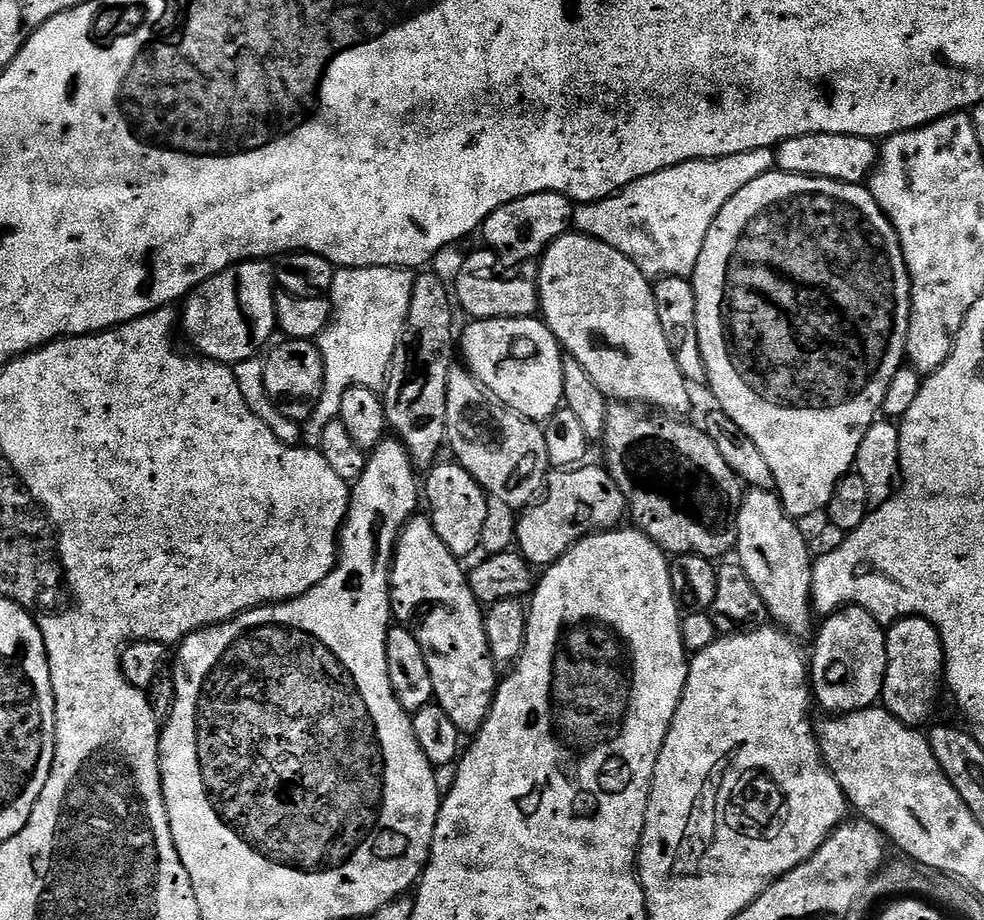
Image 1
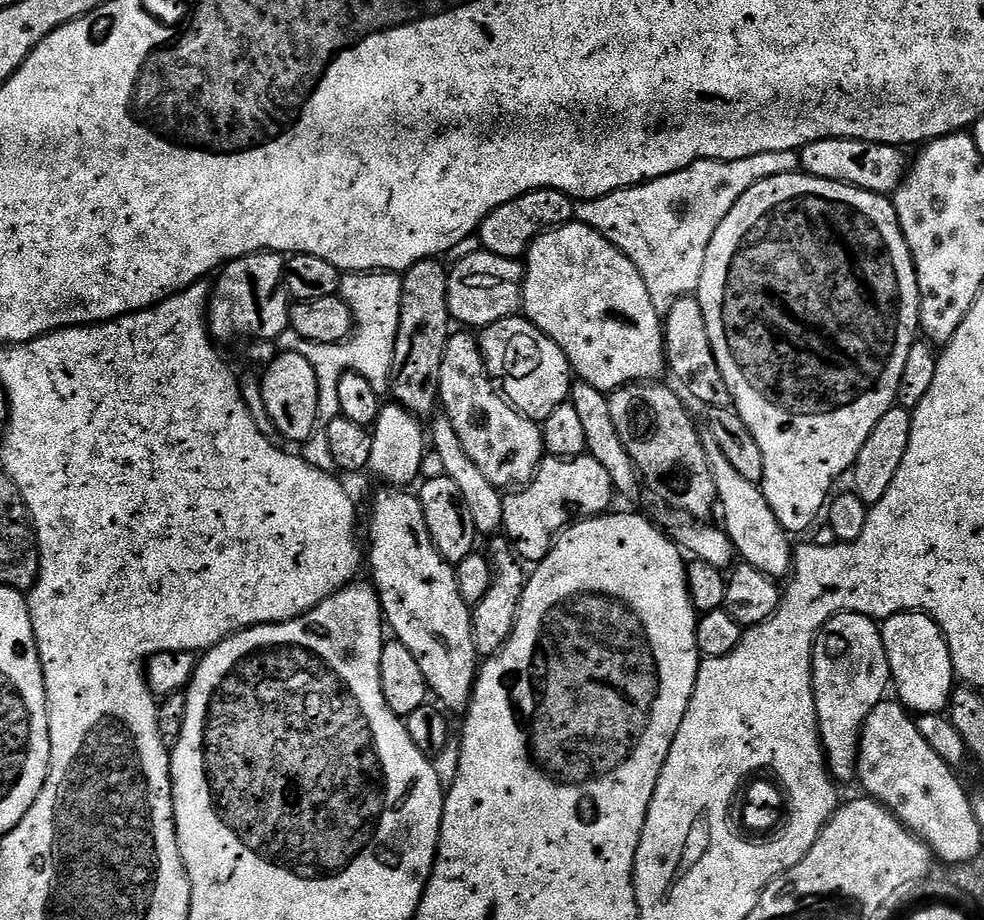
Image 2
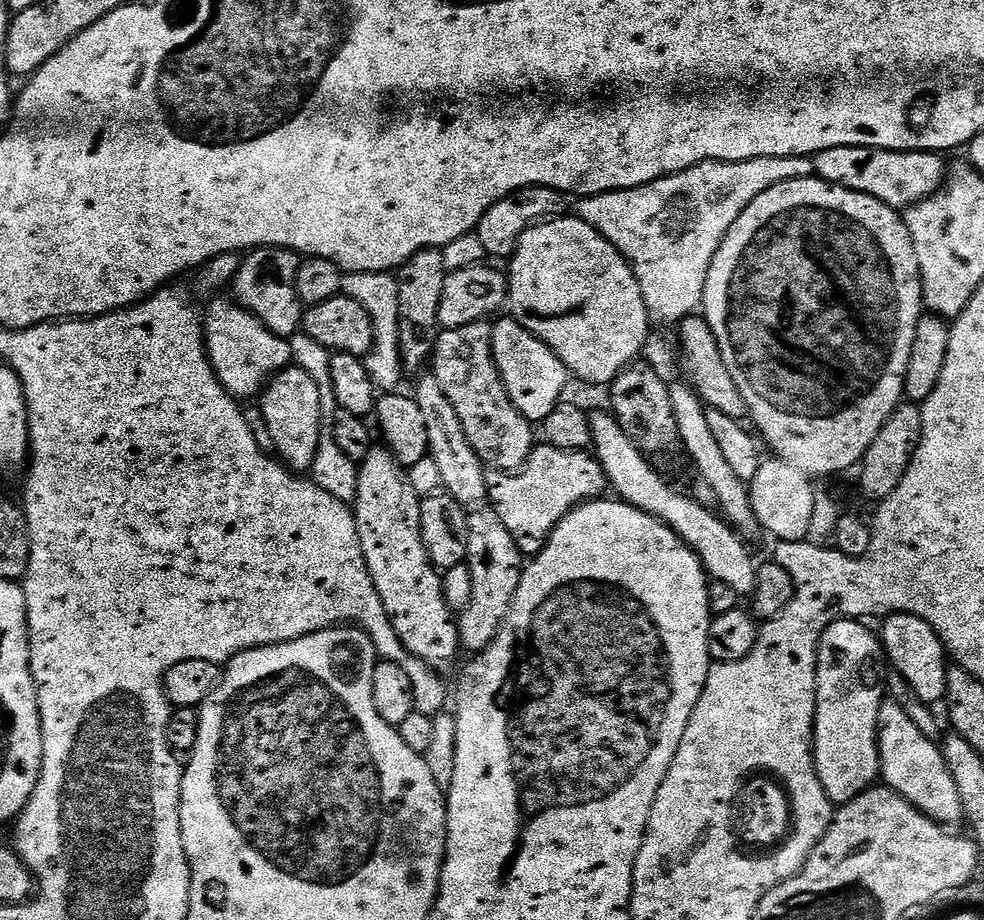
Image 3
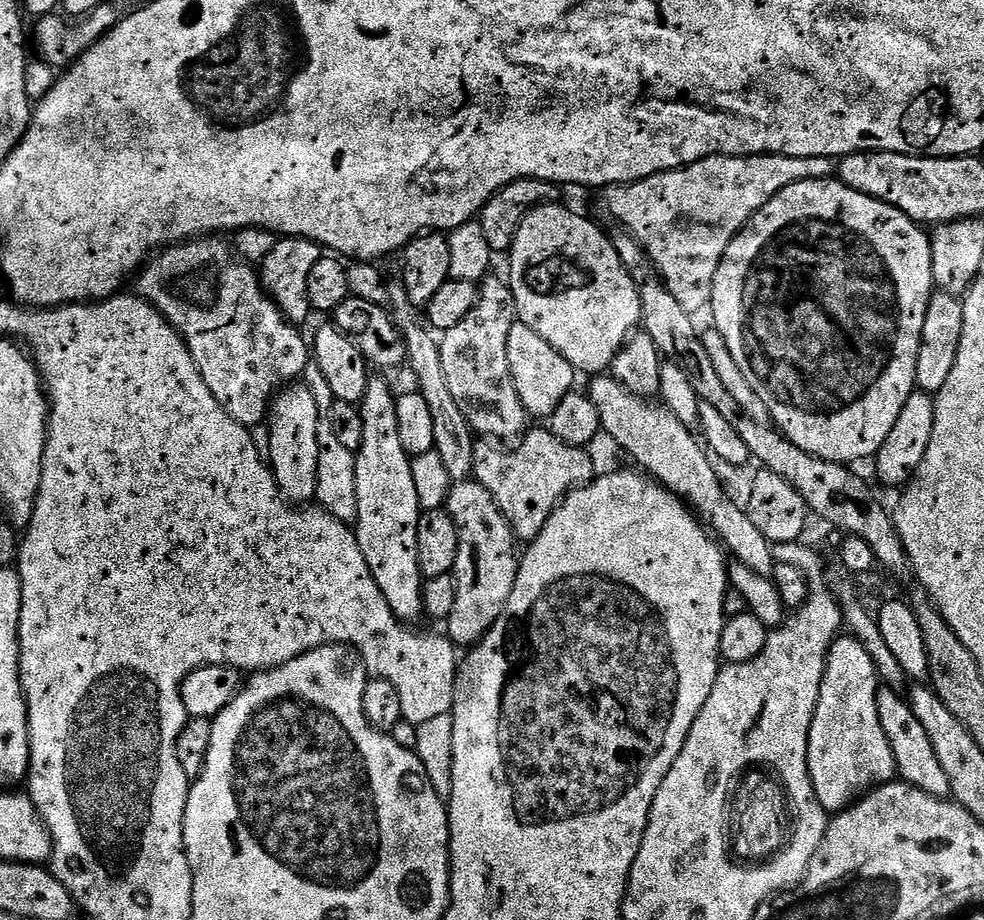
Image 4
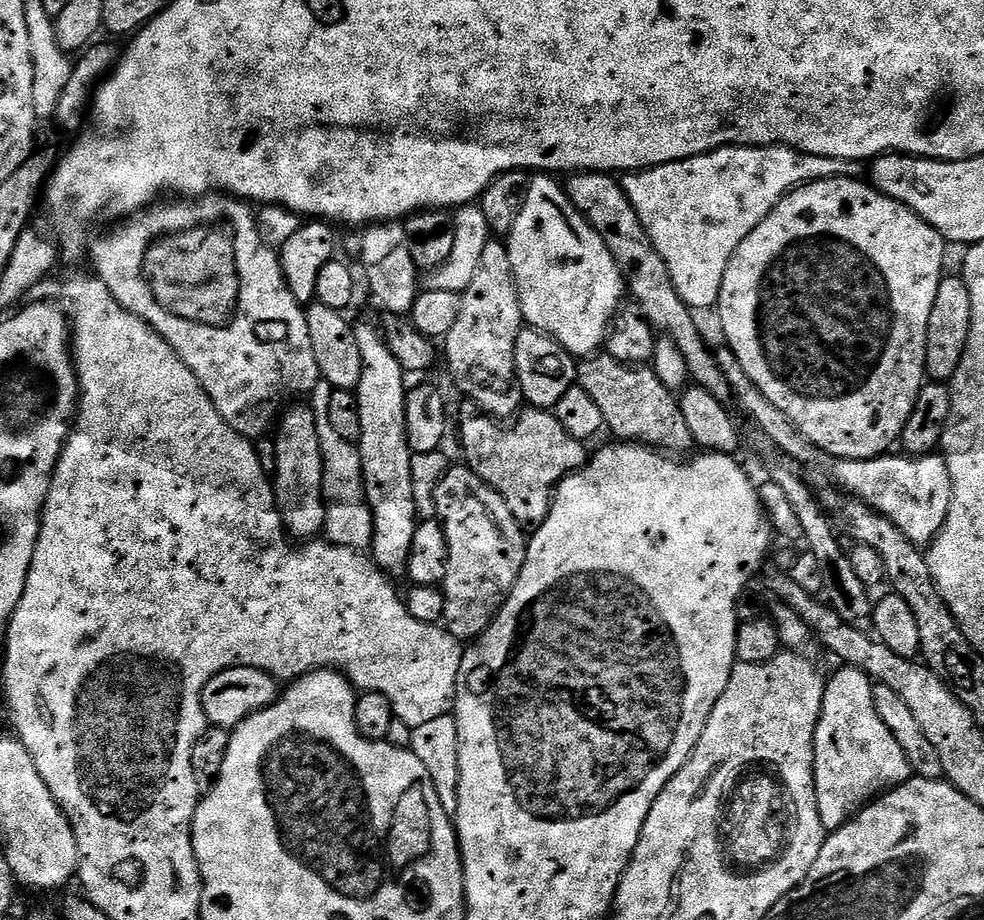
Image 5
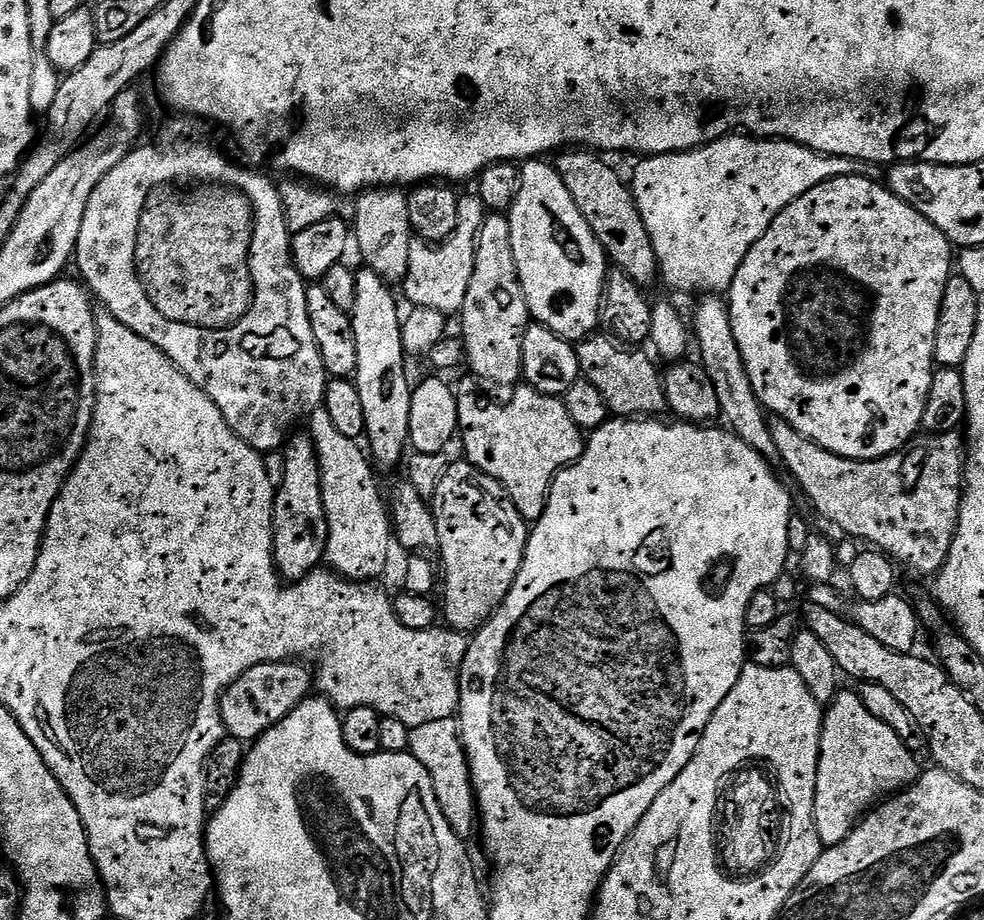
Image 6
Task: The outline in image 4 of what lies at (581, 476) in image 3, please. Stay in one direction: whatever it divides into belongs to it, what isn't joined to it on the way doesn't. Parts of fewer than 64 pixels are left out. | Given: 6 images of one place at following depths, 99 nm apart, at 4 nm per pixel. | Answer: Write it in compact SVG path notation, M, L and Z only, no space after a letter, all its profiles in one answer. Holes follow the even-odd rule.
M547 427L534 428L525 431L513 452L499 452L488 442L477 443L474 450L472 476L496 498L506 522L510 522L512 532L520 542L536 540L560 501L577 486L591 484L598 472L591 451L554 438Z

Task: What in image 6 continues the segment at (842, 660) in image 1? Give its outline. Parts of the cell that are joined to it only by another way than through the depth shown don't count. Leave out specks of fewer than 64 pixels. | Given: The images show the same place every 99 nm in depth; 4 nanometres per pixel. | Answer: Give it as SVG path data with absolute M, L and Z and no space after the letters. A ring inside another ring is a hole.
M837 691L832 703L827 705L820 731L814 826L824 846L842 842L873 805L912 787L922 771L922 765L905 740L862 706L859 691L844 691Z

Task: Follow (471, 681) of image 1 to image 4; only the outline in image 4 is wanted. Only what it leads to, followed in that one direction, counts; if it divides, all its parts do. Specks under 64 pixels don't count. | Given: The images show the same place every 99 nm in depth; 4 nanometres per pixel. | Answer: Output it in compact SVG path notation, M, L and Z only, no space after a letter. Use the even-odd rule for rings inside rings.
M376 374L369 379L366 394L358 405L362 414L363 433L362 446L356 453L358 514L354 521L354 531L358 546L362 546L362 558L366 558L366 566L370 566L370 574L374 574L374 582L378 582L378 590L382 590L382 598L386 598L396 619L401 622L416 622L412 620L424 616L422 592L425 579L420 575L418 554L418 518L422 511L420 488L416 485L415 474L412 473L413 457L402 446L402 438L398 438L397 393L392 392L391 386L380 376L383 375Z

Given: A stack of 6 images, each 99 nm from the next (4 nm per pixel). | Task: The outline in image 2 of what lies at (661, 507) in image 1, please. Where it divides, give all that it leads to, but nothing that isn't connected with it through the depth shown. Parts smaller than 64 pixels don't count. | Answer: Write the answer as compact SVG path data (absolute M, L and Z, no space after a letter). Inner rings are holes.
M641 382L617 388L608 396L610 418L618 429L618 438L634 462L640 483L669 509L683 509L687 515L702 521L717 507L716 487L704 453L702 432L696 429L688 408L664 385L664 382ZM680 484L684 497L680 500ZM681 504L681 505L680 505Z

